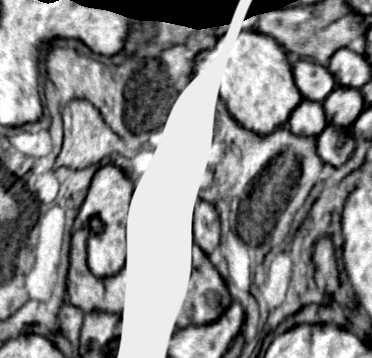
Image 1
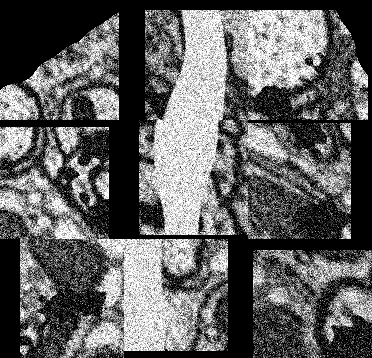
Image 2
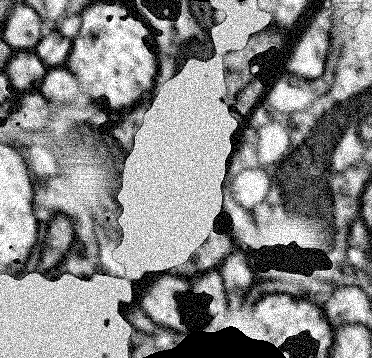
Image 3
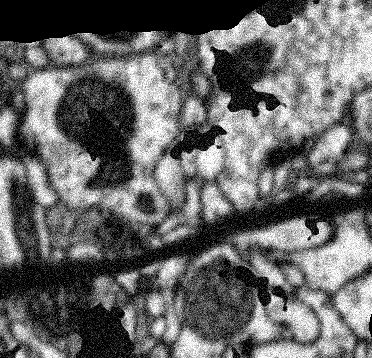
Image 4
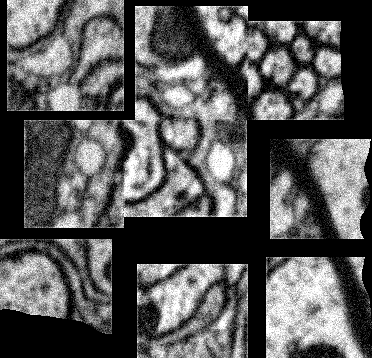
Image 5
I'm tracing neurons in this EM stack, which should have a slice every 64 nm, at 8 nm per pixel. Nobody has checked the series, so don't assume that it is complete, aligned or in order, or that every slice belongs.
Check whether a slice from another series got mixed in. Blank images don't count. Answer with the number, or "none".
4

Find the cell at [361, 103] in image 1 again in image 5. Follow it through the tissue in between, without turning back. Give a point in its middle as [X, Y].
[278, 67]

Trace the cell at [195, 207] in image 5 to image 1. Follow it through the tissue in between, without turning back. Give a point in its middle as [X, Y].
[113, 342]

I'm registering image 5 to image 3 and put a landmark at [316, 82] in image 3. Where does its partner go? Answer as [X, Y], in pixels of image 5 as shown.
[14, 51]

